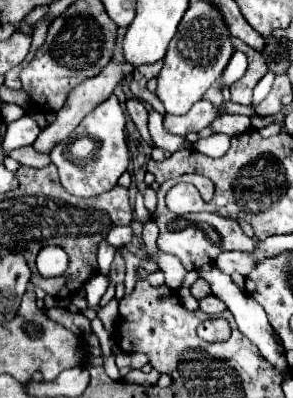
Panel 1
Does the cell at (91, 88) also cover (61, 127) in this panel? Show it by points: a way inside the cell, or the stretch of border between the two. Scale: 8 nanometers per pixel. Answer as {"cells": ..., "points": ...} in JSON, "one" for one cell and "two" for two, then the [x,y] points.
{"cells":"one","points":[[64,120]]}

